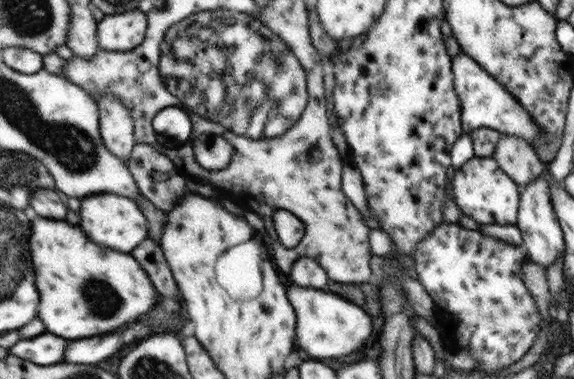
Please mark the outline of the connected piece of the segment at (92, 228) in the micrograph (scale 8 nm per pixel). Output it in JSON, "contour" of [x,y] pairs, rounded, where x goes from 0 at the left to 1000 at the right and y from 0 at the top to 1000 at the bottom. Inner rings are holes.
{"contour":[[[169,509],[141,528],[141,602],[159,639],[226,668],[235,649],[258,631],[258,586],[239,536],[226,522],[197,512]]]}

